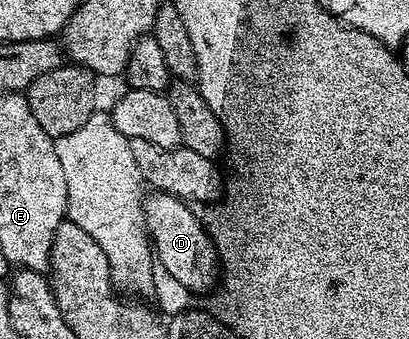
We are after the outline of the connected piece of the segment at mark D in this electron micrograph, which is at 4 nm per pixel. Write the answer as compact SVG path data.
M162 193L148 194L143 205L147 233L151 236L151 246L158 266L169 269L169 273L177 277L177 281L181 281L181 285L186 287L188 292L210 292L221 275L219 255L215 252L204 220L200 216L198 219L190 210L194 211L176 195Z

